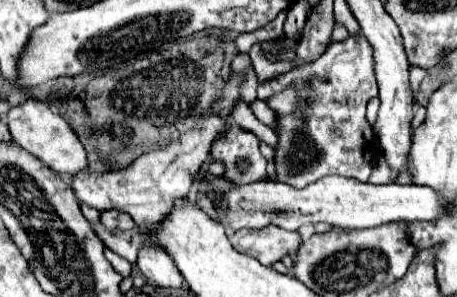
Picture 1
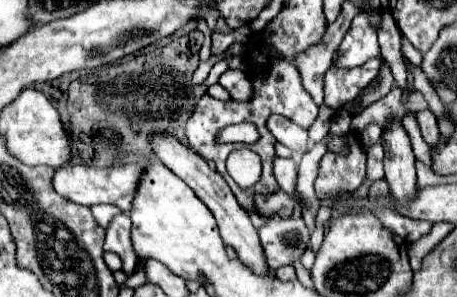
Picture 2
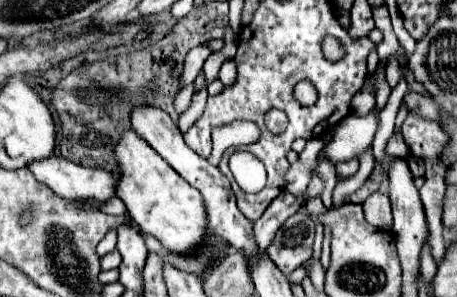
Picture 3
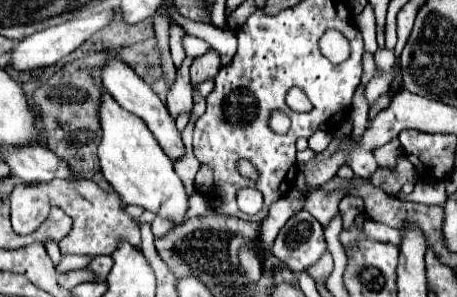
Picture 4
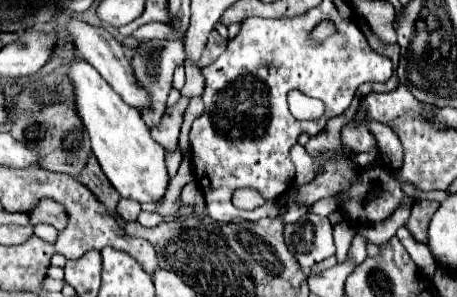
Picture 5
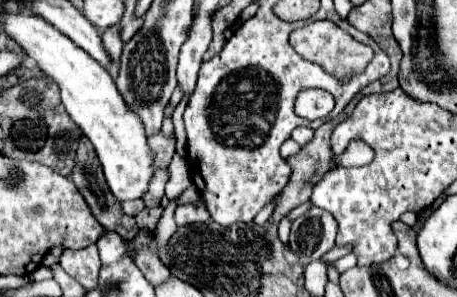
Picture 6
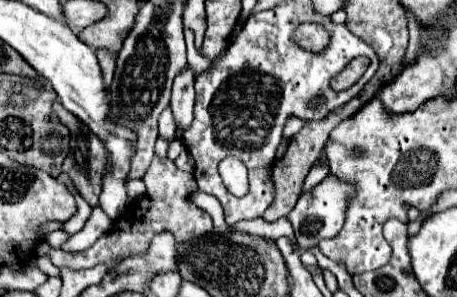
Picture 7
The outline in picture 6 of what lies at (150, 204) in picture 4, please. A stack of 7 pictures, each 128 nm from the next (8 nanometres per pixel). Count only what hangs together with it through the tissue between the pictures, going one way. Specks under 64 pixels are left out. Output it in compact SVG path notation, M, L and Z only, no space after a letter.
M6 12L2 16L2 26L6 34L12 36L22 50L60 86L62 104L70 118L94 144L106 182L116 200L124 202L142 198L154 176L154 156L148 148L142 120L126 106L112 76L92 56L88 56L82 48L76 48L68 36L62 36L62 32L40 16Z

